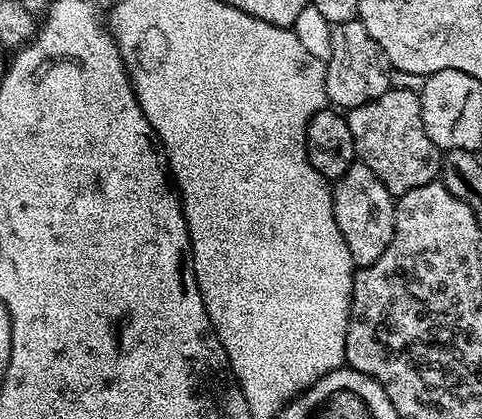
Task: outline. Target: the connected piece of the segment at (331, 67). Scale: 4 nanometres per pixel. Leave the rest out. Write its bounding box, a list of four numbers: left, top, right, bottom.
[325,20,390,112]

